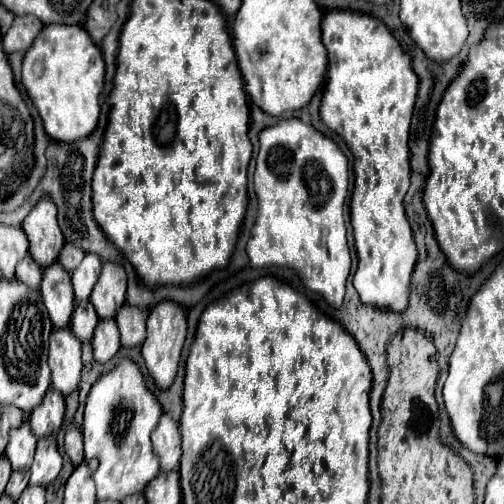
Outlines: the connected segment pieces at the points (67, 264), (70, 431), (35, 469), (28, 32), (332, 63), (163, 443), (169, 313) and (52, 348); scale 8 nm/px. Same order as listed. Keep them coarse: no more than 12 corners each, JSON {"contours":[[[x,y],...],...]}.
{"contours":[[[65,244],[59,264],[73,272],[85,252],[75,244]],[[65,428],[65,452],[75,466],[83,462],[83,434]],[[53,436],[39,438],[31,486],[47,486],[61,472]],[[17,16],[3,36],[3,50],[25,52],[43,24]],[[321,22],[321,122],[355,164],[363,304],[403,310],[419,78],[387,26]],[[163,414],[151,436],[161,470],[179,468],[179,424]],[[171,300],[149,310],[141,348],[149,374],[169,388],[187,332]],[[69,328],[49,340],[51,386],[63,396],[81,380],[81,342]]]}

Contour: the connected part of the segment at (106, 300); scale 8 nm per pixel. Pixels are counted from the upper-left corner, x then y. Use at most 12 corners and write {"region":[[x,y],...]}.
{"region":[[103,262],[91,292],[99,318],[113,318],[125,304],[127,276]]}

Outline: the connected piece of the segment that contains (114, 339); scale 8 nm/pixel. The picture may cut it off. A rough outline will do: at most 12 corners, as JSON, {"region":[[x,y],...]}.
{"region":[[99,320],[91,344],[109,362],[121,348],[115,320]]}

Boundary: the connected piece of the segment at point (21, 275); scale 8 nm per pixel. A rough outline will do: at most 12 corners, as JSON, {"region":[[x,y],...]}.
{"region":[[27,254],[15,278],[39,290],[41,266]]}

